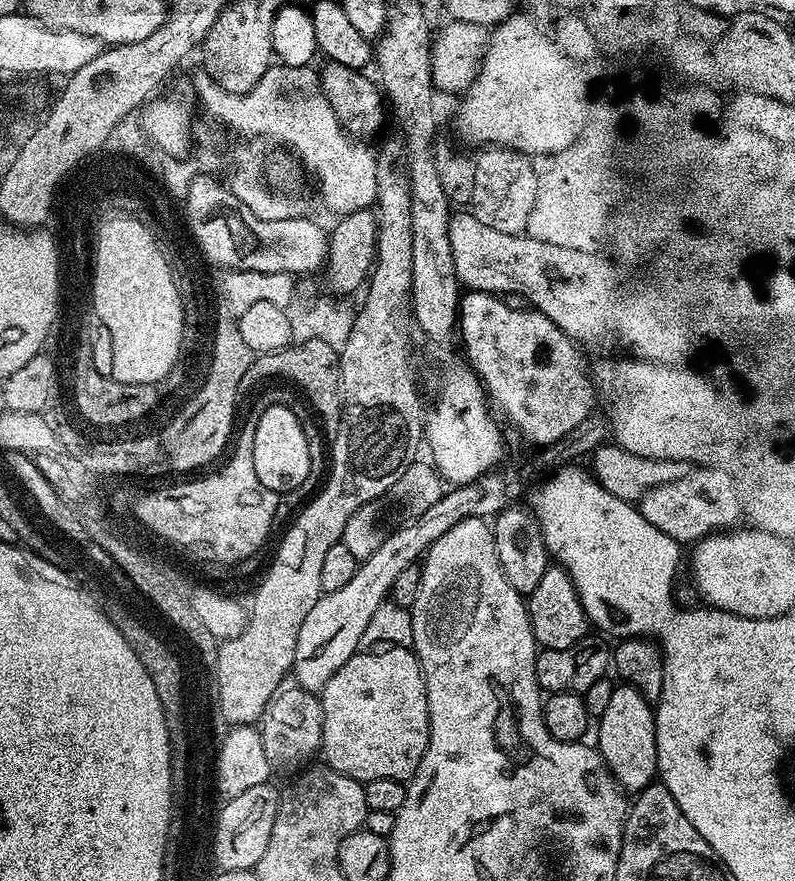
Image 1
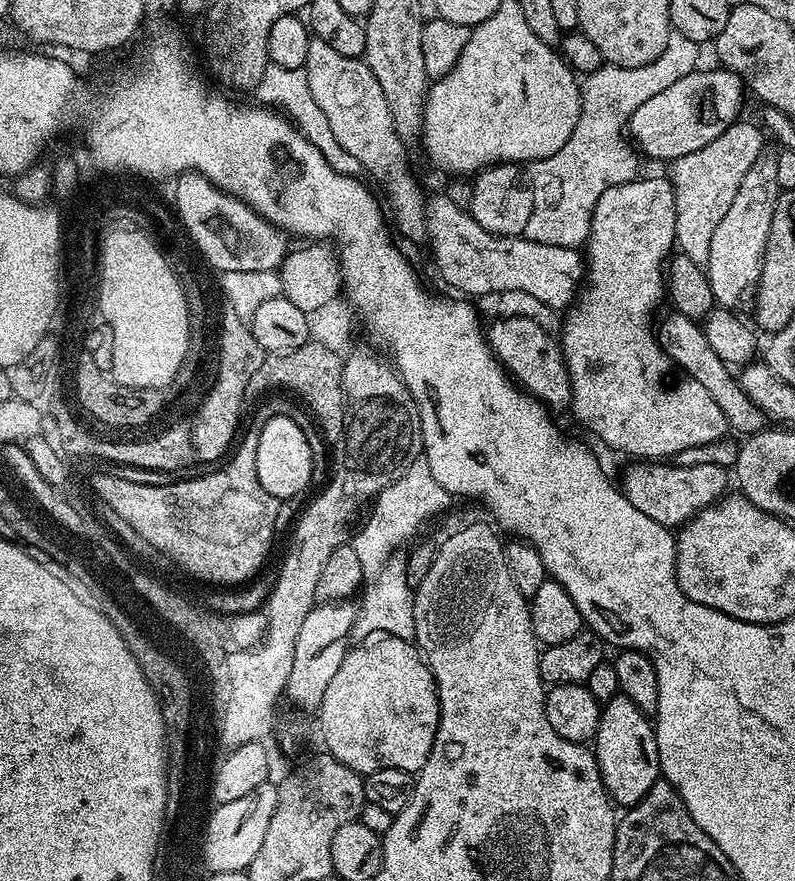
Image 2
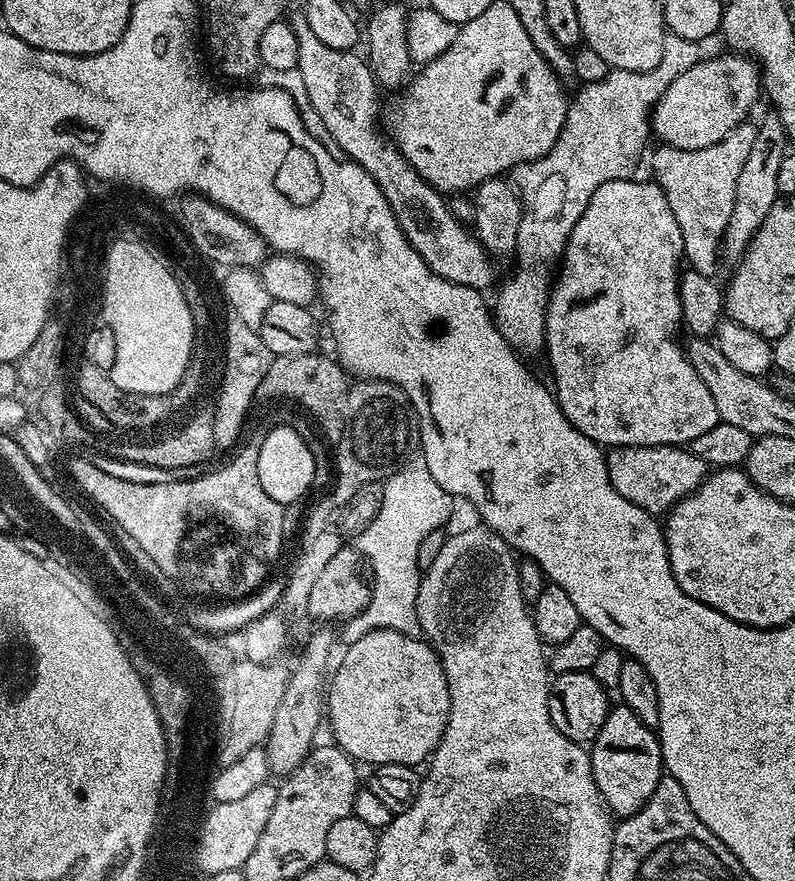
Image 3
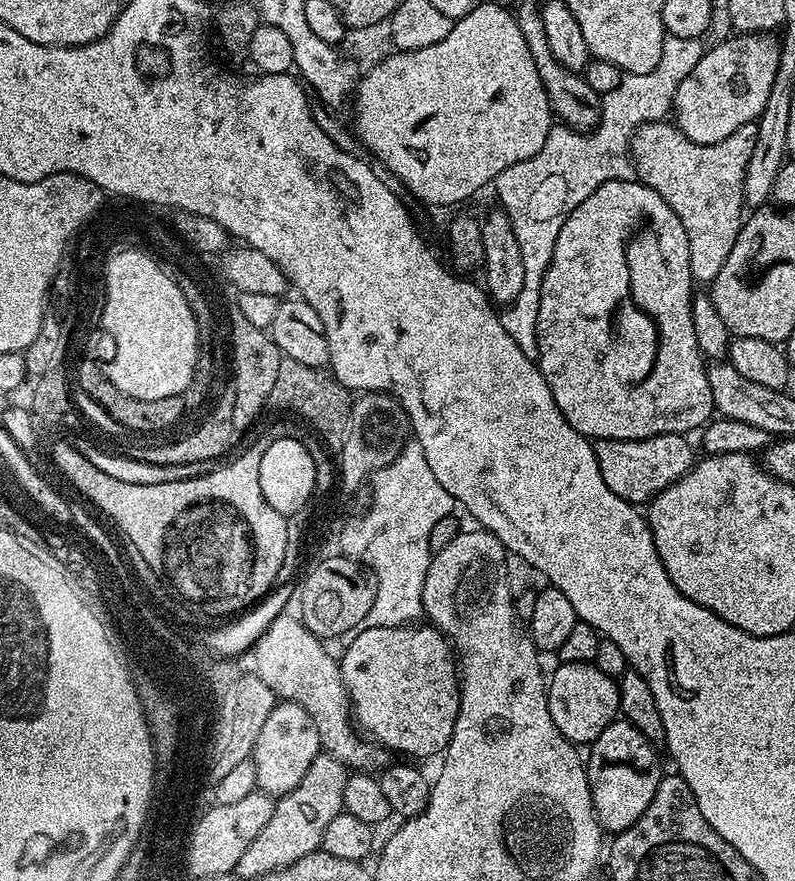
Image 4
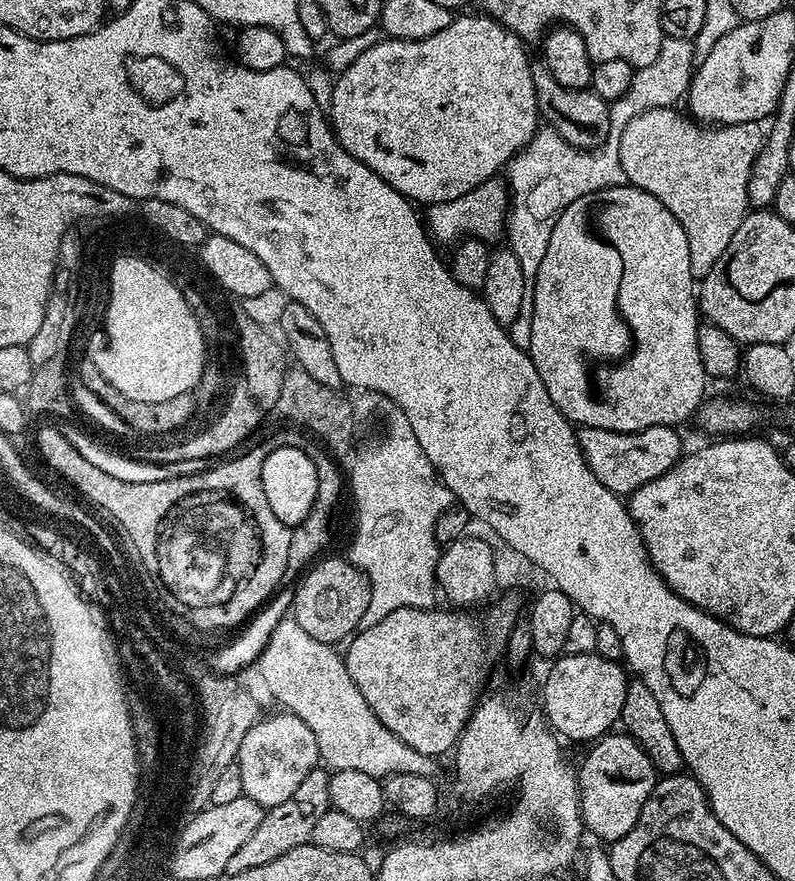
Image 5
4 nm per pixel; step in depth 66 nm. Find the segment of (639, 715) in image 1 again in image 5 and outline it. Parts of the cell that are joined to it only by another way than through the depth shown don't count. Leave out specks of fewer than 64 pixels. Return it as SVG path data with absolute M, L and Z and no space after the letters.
M620 730L601 736L589 748L584 761L578 764L580 817L589 833L611 842L634 830L634 822L638 822L638 814L642 814L642 806L646 806L646 798L656 785L658 769L640 742Z

